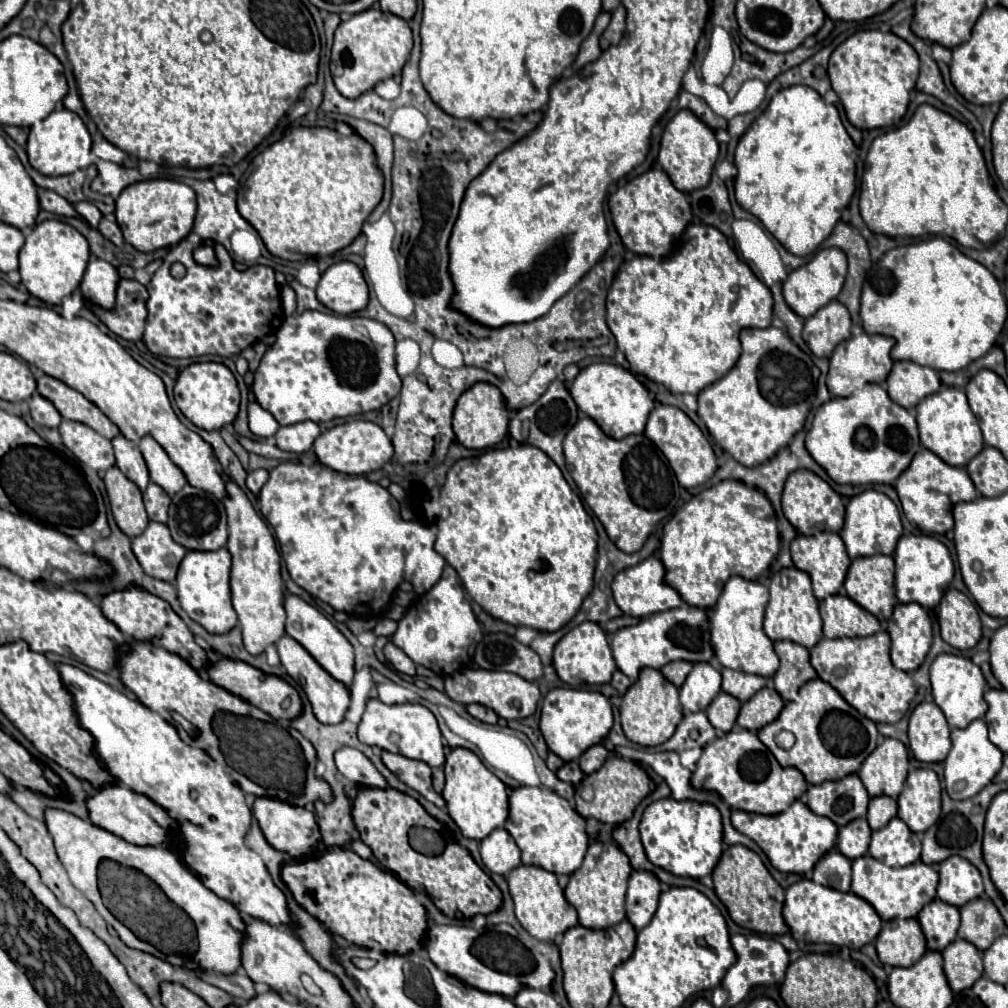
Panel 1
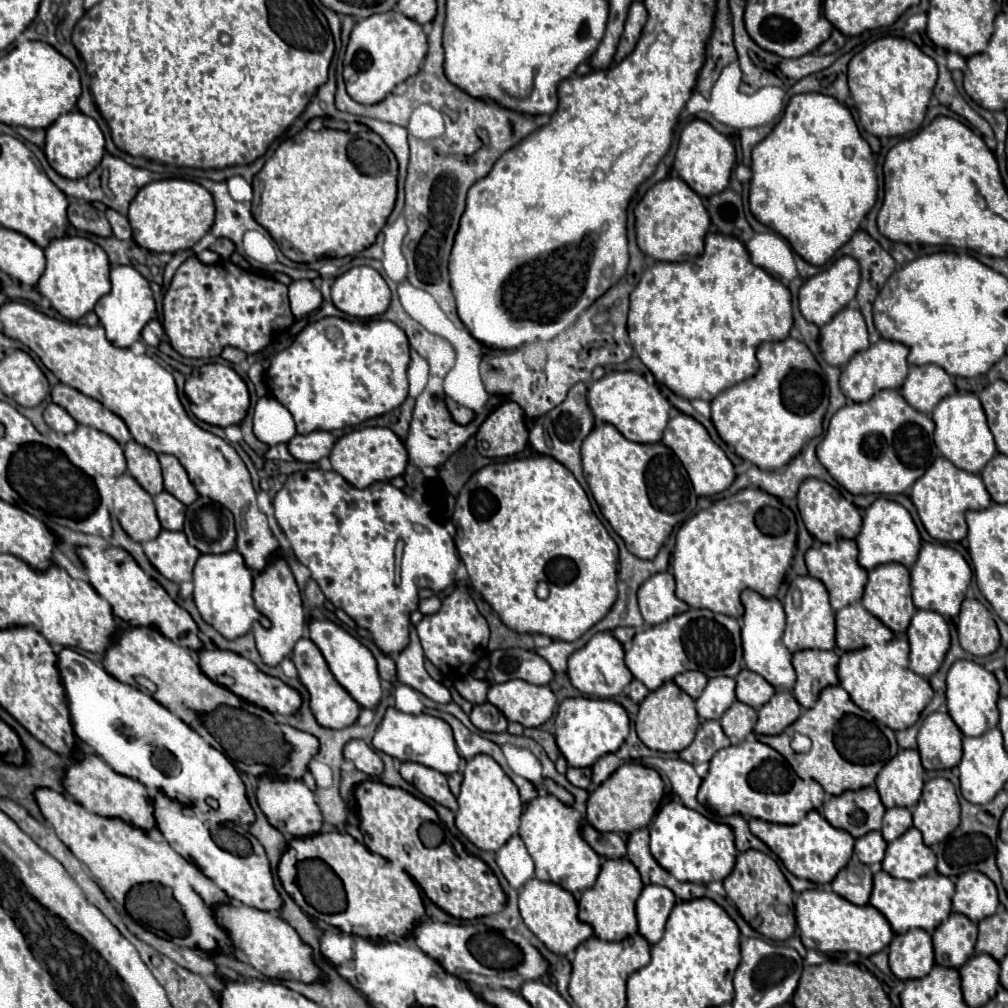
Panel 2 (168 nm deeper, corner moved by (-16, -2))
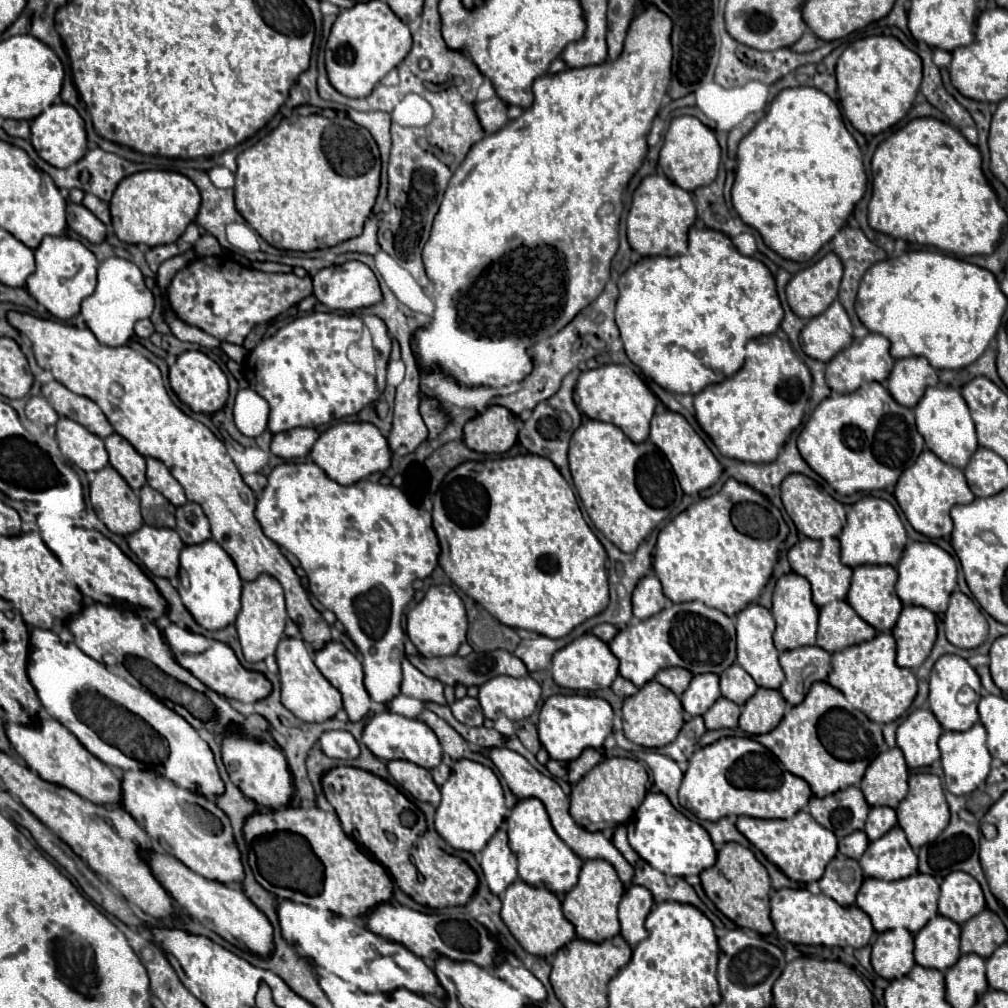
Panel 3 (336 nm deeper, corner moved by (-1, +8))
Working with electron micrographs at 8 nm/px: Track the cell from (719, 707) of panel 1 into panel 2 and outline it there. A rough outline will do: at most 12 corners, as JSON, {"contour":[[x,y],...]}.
{"contour":[[734,701],[720,719],[728,737],[744,741],[756,709]]}

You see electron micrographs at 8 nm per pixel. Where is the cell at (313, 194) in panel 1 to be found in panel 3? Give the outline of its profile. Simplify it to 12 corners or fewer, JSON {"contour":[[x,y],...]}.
{"contour":[[347,115],[285,117],[237,155],[273,247],[361,235],[379,149]]}

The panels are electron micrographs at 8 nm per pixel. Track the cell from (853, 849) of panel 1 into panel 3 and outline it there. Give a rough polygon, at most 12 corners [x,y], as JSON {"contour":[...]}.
{"contour":[[855,831],[839,841],[839,853],[861,859],[867,845],[867,835]]}

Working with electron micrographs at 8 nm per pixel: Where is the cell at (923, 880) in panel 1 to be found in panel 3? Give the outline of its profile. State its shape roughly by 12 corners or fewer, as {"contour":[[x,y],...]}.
{"contour":[[915,873],[865,879],[857,893],[877,933],[911,935],[937,915],[939,885]]}

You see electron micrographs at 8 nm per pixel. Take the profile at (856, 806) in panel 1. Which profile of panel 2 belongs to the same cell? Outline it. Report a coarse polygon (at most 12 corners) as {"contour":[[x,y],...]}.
{"contour":[[874,787],[828,795],[822,815],[852,837],[878,831]]}

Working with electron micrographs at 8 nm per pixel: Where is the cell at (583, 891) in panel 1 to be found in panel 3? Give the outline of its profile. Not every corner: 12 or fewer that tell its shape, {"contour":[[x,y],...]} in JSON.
{"contour":[[603,859],[583,863],[563,899],[577,937],[619,935],[625,887]]}

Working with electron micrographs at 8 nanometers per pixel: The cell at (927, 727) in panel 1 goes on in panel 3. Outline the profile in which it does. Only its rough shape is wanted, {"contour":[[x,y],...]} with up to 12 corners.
{"contour":[[927,709],[913,711],[897,729],[907,767],[939,759],[943,729]]}

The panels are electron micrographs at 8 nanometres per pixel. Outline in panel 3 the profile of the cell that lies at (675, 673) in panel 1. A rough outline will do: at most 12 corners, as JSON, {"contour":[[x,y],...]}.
{"contour":[[681,667],[659,671],[655,681],[677,697],[689,685],[691,675]]}

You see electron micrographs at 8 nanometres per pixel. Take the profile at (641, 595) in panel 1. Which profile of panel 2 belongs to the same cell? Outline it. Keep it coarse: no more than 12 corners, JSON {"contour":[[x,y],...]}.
{"contour":[[670,571],[638,589],[646,623],[658,625],[690,607],[674,595]]}

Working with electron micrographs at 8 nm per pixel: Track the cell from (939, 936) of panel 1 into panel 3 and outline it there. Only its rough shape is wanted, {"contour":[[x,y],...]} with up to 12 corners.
{"contour":[[937,915],[915,935],[915,963],[947,971],[959,925]]}

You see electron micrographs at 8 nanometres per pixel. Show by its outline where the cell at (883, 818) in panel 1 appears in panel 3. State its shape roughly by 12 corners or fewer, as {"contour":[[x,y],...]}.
{"contour":[[891,807],[869,811],[865,835],[877,841],[897,825]]}

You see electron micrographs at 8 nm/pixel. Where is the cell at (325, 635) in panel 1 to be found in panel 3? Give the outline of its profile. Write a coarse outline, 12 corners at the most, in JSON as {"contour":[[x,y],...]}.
{"contour":[[337,641],[315,651],[323,677],[341,693],[349,721],[371,709],[361,663]]}

